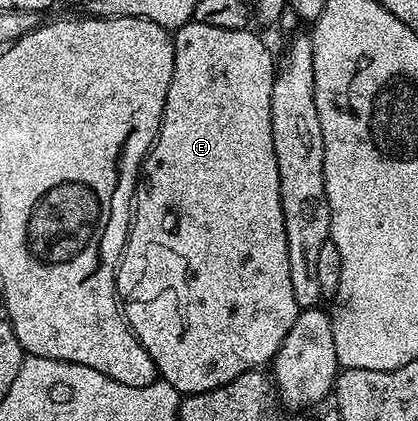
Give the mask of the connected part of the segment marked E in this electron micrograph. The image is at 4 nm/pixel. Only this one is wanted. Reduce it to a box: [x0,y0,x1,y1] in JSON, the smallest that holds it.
[116,20,302,396]

